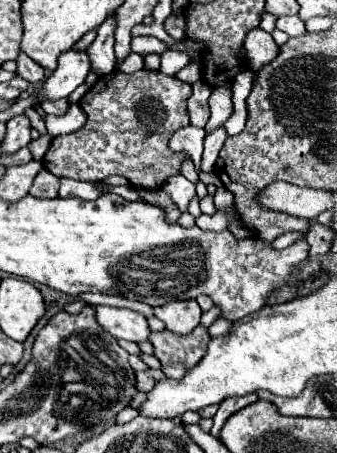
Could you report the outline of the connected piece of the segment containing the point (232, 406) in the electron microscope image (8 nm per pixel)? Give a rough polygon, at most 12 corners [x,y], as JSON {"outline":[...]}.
{"outline":[[256,393],[246,397],[228,397],[222,401],[218,413],[214,415],[214,427],[210,433],[220,435],[232,413],[258,401]]}

